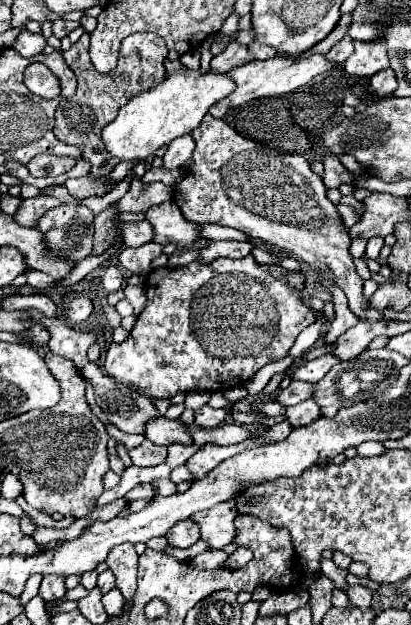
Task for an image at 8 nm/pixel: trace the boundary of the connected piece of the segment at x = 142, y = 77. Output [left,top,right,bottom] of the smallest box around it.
[54,33,168,177]

